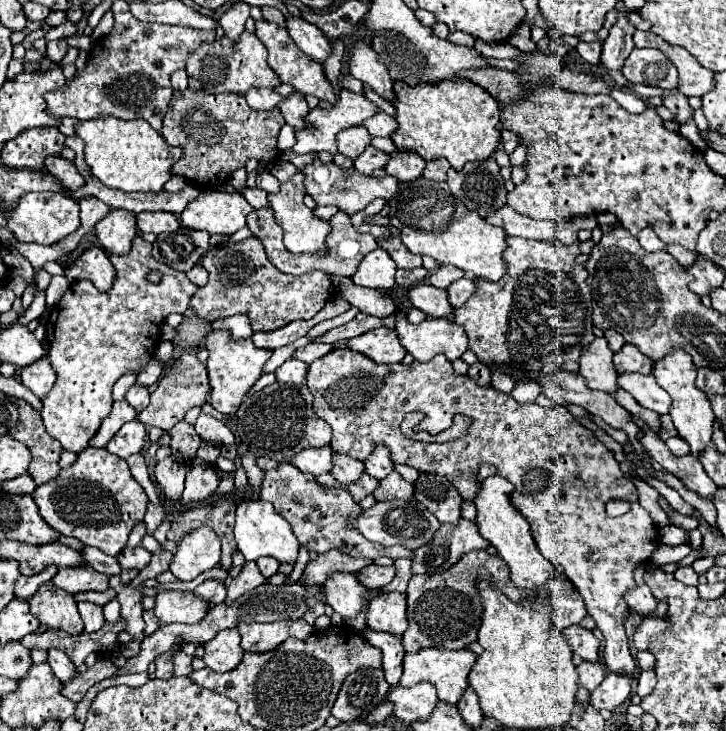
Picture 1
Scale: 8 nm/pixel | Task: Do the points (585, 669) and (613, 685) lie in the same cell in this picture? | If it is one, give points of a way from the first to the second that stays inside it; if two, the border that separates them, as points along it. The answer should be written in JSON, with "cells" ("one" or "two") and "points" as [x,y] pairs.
{"cells":"two","points":[[590,691],[594,690],[594,688],[597,688],[605,680],[607,673]]}

